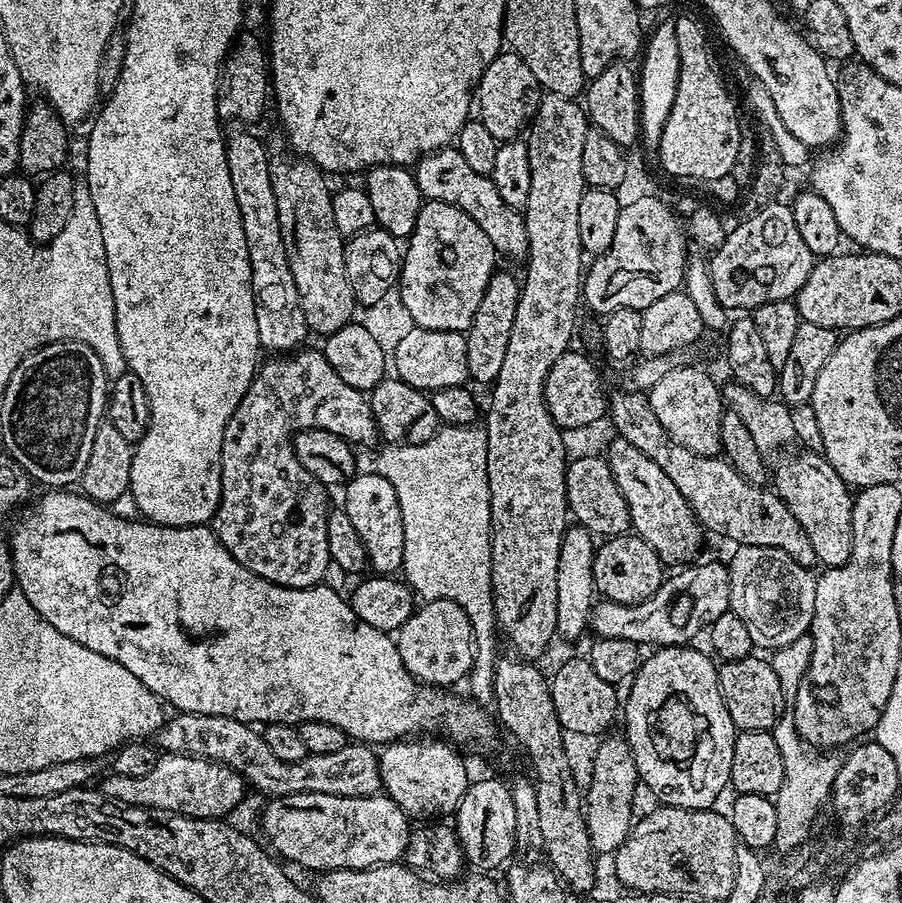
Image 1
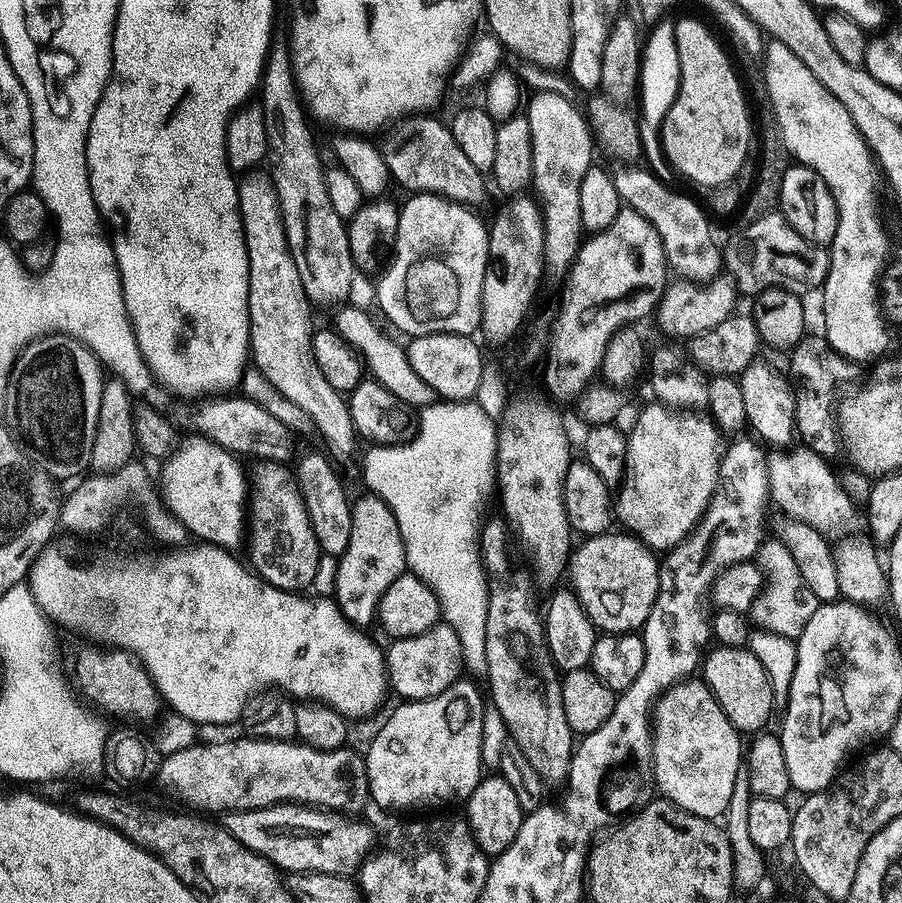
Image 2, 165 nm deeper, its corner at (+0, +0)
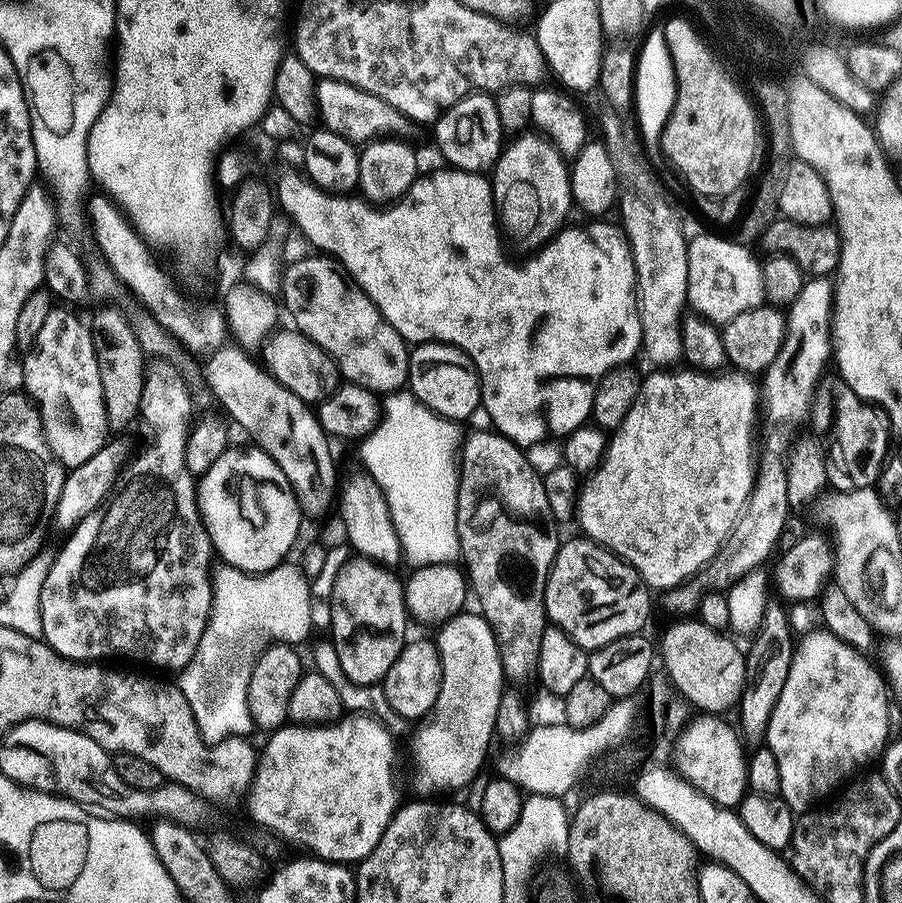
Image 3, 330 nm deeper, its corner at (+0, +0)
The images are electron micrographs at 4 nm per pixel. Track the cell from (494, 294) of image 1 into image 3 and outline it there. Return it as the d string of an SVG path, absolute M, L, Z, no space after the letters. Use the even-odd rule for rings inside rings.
M539 134L528 135L519 135L516 139L513 139L516 140L513 144L511 141L501 151L500 159L496 161L496 167L491 173L490 183L492 198L503 231L505 233L508 231L522 247L536 250L547 244L557 232L561 231L562 225L565 223L563 220L568 216L568 207L571 209L574 201L572 198L570 168L565 157L561 156L560 151L549 140L545 140L543 136Z

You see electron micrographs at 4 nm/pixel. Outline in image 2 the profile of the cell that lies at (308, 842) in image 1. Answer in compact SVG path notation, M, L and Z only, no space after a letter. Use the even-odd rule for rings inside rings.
M271 804L269 808L223 813L222 827L238 838L242 846L265 856L285 873L329 872L335 876L347 876L355 873L364 863L373 844L366 825L354 824L340 816L343 815L315 806Z

